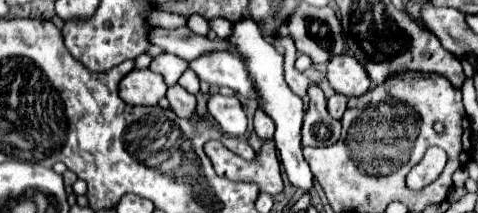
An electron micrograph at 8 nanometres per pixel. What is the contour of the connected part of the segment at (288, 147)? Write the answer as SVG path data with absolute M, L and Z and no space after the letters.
M244 17L232 25L232 35L226 37L226 43L232 49L232 53L236 53L244 61L244 65L248 69L248 77L256 89L256 101L258 101L260 109L268 117L272 117L272 121L276 125L274 141L276 141L276 149L280 153L280 159L282 159L282 165L284 165L284 171L286 171L290 183L308 191L312 187L312 171L302 157L302 145L300 145L300 129L302 129L304 109L302 109L302 99L298 95L294 95L284 81L282 55L278 55L272 41L262 35L256 21L252 21L250 17Z

